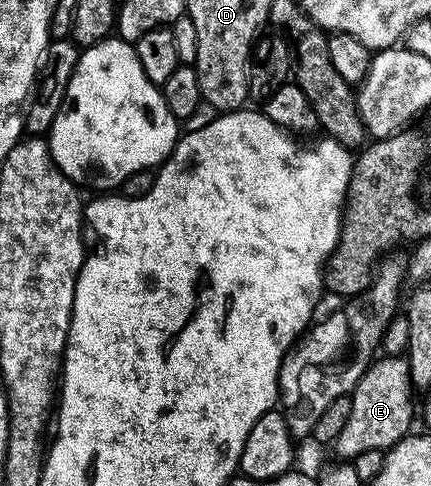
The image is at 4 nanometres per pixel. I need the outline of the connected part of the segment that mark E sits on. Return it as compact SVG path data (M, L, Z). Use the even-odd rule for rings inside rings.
M401 355L381 357L381 360L370 362L357 387L351 392L353 404L347 429L339 433L335 450L338 456L365 455L368 451L384 452L393 447L406 435L410 434L413 423L413 394L415 388L409 372L408 358Z

